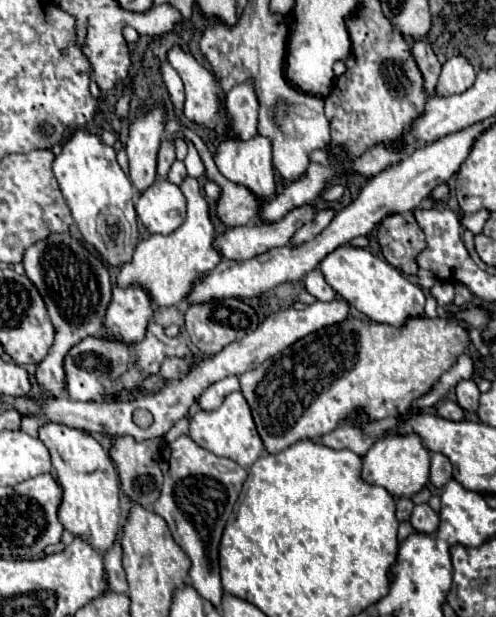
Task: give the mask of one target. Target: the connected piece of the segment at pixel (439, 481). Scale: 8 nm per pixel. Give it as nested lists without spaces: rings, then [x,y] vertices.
[[[432,454],[430,462],[430,482],[436,488],[442,488],[452,480],[452,464],[444,454]]]

